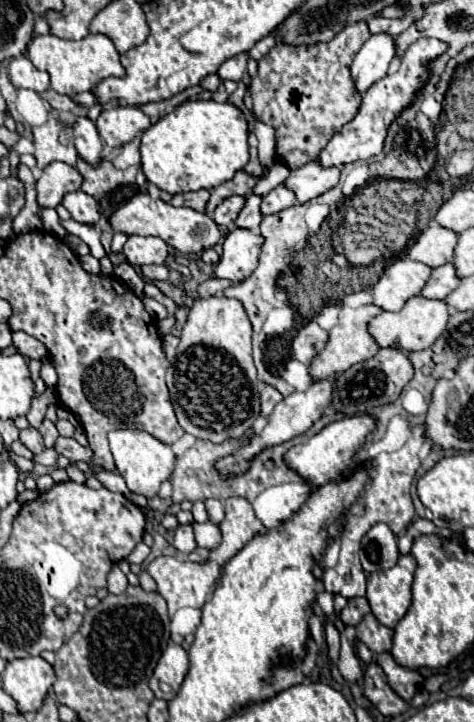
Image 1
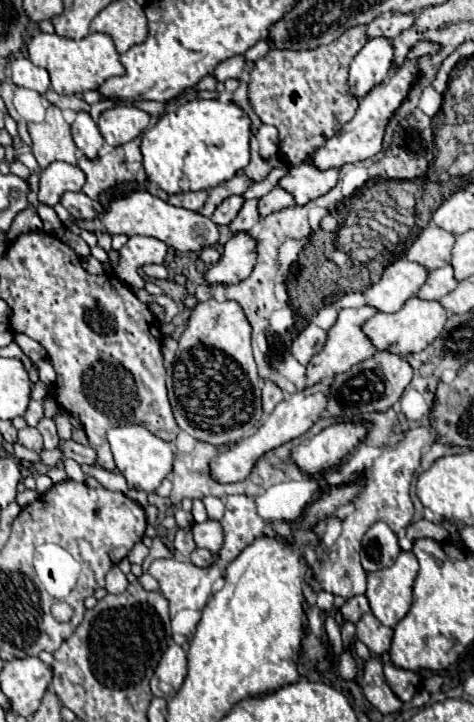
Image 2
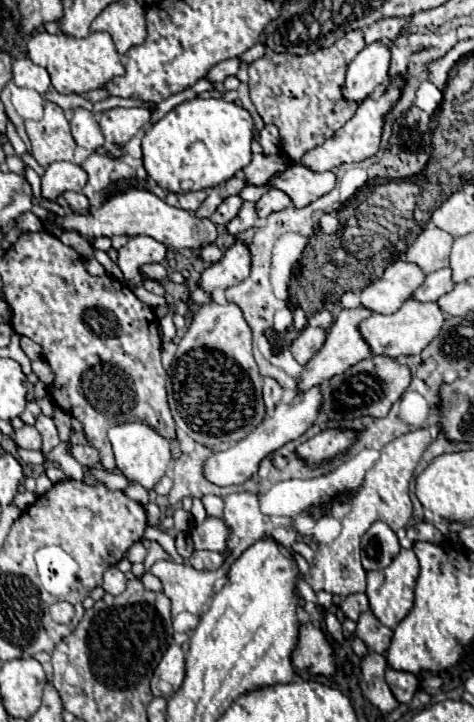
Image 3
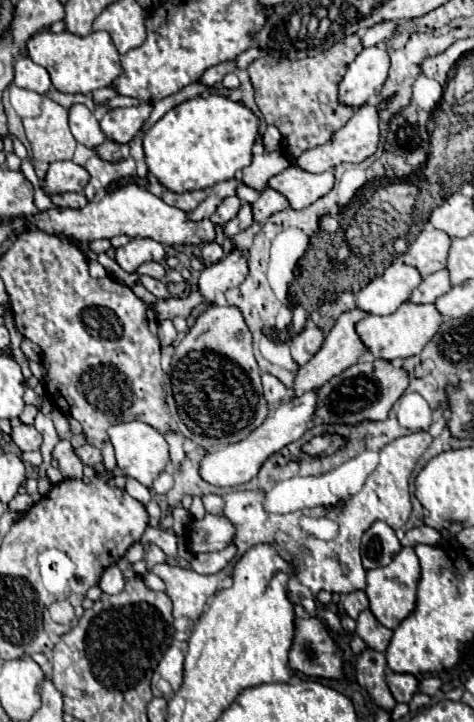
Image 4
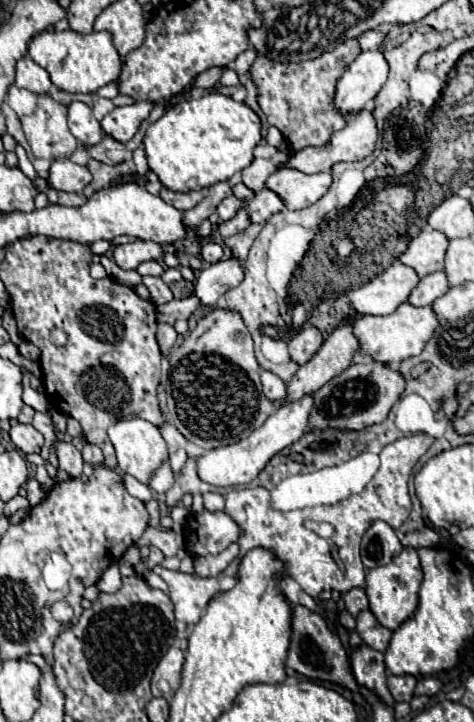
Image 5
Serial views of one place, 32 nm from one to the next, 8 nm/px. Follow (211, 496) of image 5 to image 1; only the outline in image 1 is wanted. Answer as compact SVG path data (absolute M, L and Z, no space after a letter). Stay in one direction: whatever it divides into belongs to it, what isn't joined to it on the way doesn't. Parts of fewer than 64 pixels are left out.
M206 498L204 504L206 504L206 510L208 510L210 520L216 522L216 524L220 524L222 518L224 518L224 506L222 506L222 502L216 500L216 498Z

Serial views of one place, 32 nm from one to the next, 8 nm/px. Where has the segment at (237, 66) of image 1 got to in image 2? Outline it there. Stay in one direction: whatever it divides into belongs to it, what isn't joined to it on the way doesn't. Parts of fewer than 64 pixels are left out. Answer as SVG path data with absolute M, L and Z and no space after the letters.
M234 56L234 58L228 58L228 60L220 62L220 64L214 68L212 76L214 76L218 82L224 82L226 78L238 78L240 72L242 72L242 68L244 68L244 56Z

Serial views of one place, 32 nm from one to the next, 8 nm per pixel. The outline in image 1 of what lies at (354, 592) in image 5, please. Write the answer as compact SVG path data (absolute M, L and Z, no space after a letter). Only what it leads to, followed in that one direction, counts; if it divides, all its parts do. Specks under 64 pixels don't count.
M350 598L348 604L340 612L340 618L344 624L356 626L362 620L362 616L366 616L368 612L370 612L370 606L366 598Z

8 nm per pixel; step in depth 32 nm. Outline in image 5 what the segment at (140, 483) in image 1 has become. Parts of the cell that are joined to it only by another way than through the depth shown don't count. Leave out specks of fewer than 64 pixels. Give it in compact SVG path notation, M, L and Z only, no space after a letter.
M130 418L130 420L118 420L108 428L108 436L116 448L118 468L124 474L132 474L136 480L148 484L150 474L168 458L168 448L164 438L160 436L158 428L142 418Z

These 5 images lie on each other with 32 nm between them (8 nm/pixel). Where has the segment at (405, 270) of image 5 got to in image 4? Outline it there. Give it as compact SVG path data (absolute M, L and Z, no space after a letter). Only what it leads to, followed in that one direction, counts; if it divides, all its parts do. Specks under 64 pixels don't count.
M394 260L382 276L374 278L368 286L354 292L356 306L368 314L392 314L402 302L410 298L420 280L422 276L416 272L416 268L404 264L402 260Z

